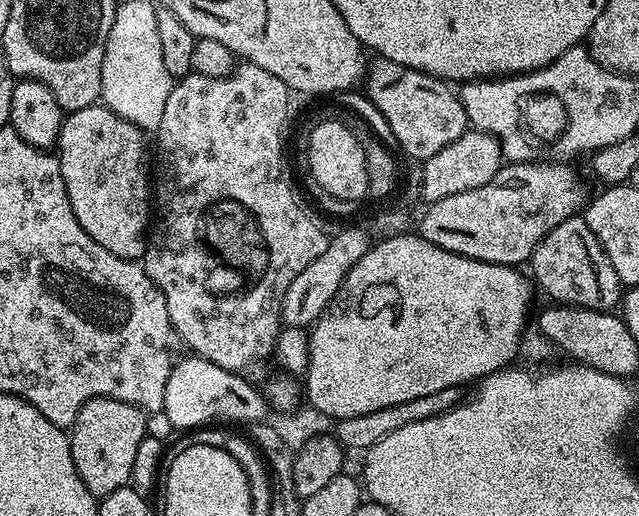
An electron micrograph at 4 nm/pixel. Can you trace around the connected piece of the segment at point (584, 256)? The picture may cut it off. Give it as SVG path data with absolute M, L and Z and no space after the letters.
M577 214L566 218L550 234L546 234L532 251L530 261L531 279L535 287L549 296L549 301L566 304L569 308L589 308L606 312L615 309L622 300L622 285L610 258L598 242L594 230L586 226L583 215Z

